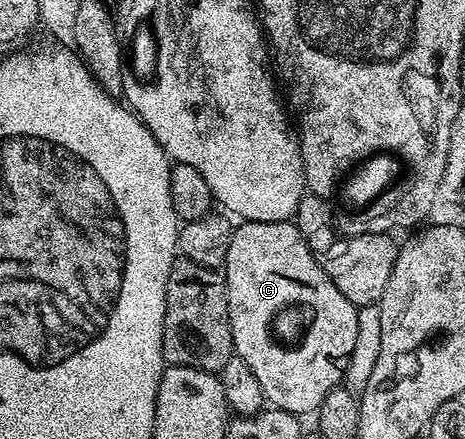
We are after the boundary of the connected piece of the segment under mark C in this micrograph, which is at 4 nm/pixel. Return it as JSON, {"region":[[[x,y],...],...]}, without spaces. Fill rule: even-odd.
{"region":[[[293,220],[289,221],[242,221],[235,228],[232,235],[232,243],[228,243],[228,259],[224,266],[224,276],[226,285],[232,285],[232,271],[246,271],[246,311],[240,311],[240,321],[236,321],[236,303],[228,303],[228,319],[232,327],[232,339],[234,340],[235,354],[244,359],[244,363],[248,363],[248,367],[252,367],[252,375],[256,375],[260,387],[264,391],[267,402],[273,408],[283,409],[295,415],[303,415],[302,413],[313,414],[320,407],[320,403],[324,403],[324,395],[328,395],[328,391],[335,389],[344,377],[344,362],[349,358],[352,347],[356,347],[356,323],[358,322],[357,305],[353,305],[348,299],[341,294],[341,291],[332,283],[332,279],[324,271],[324,267],[312,250],[309,249],[308,243],[301,235],[297,224]]]}

